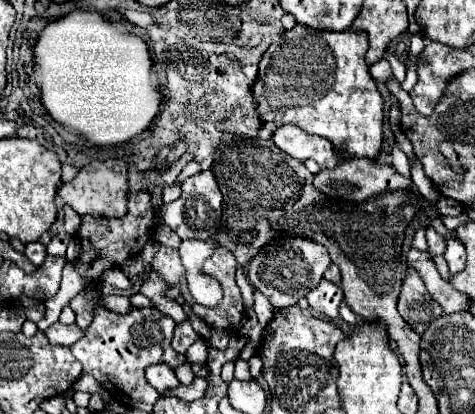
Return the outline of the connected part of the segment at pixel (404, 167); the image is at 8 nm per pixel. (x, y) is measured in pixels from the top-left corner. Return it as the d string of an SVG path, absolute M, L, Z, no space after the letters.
M397 146L393 148L393 166L395 166L395 170L397 170L401 176L405 176L405 178L409 178L409 176L411 176L409 158L407 158L407 154L405 154L405 152L401 152Z

